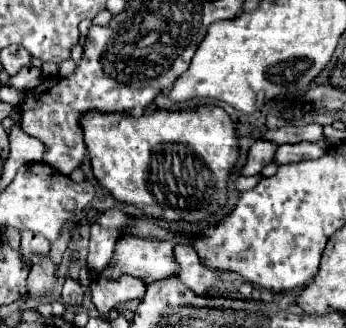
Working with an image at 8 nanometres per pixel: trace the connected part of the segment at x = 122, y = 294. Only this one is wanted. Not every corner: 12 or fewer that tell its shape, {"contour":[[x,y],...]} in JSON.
{"contour":[[132,276],[90,284],[98,310],[110,312],[142,298],[146,286]]}

